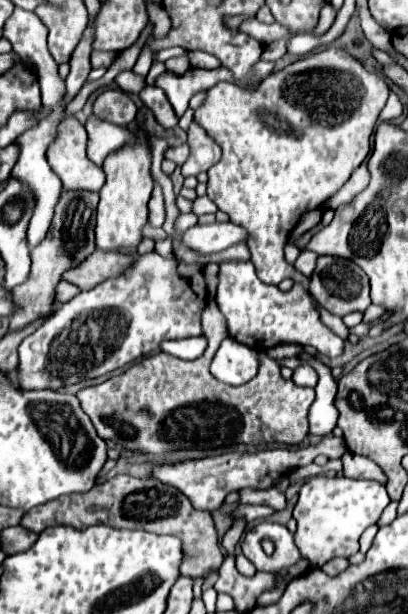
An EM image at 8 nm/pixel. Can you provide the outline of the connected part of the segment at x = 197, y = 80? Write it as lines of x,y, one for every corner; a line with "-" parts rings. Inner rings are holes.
191,68
187,74
177,76
173,72
165,72
157,78
157,86
165,90
175,114
181,118
181,114
187,110
189,100
193,94
209,90
217,82
233,82
241,86
237,80
233,80
233,74
225,68
217,70
203,70
203,68

